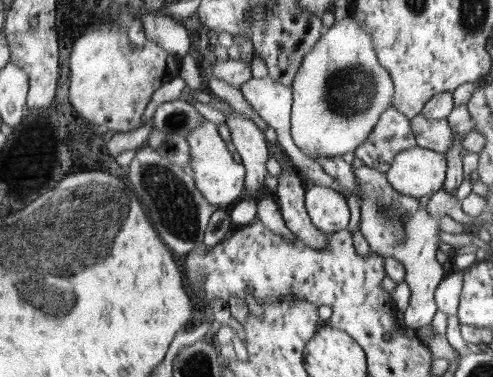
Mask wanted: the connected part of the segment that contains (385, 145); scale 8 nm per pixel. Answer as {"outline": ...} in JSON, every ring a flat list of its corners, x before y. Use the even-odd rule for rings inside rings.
{"outline":[[389,107,372,128,366,142,354,152,355,158,359,158,364,166,386,173,399,152,417,145,410,119,396,108]]}

